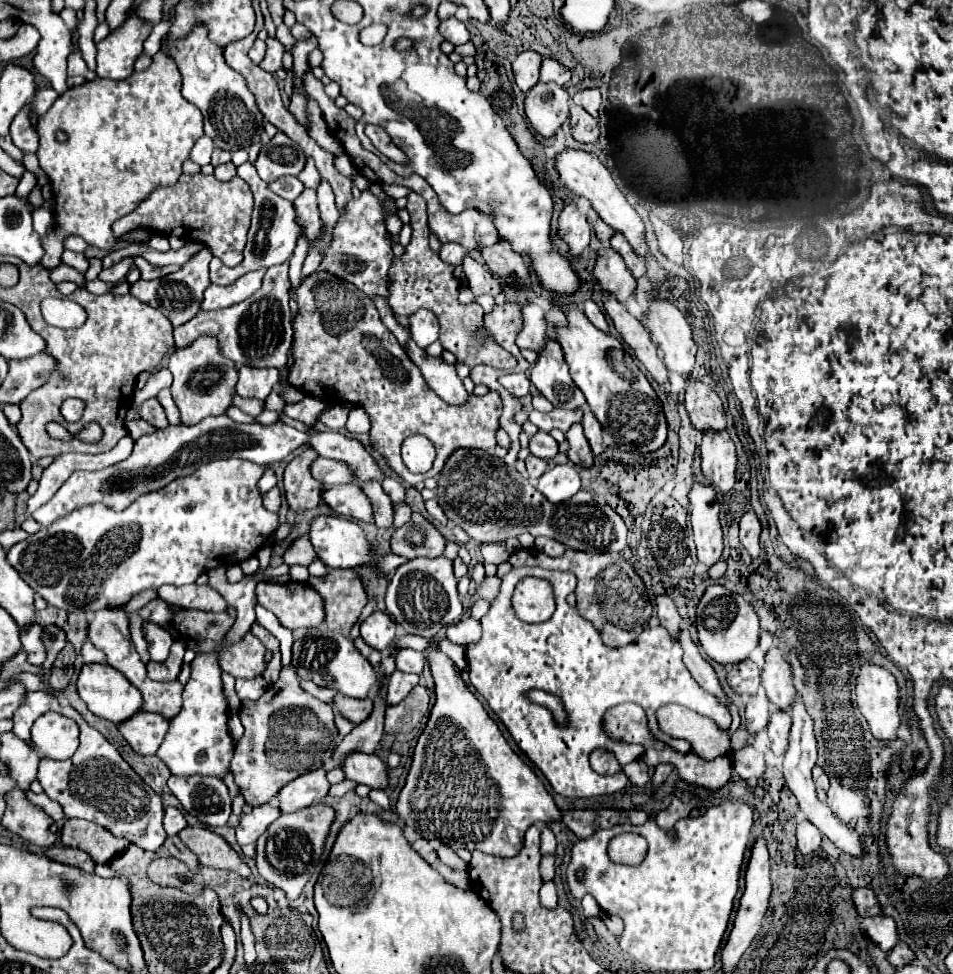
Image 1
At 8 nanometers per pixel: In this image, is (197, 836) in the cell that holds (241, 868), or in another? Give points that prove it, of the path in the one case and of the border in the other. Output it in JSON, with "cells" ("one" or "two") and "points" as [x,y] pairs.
{"cells":"one","points":[[217,858]]}

